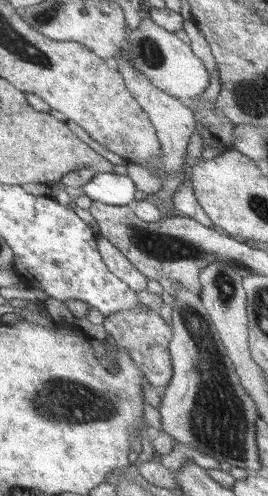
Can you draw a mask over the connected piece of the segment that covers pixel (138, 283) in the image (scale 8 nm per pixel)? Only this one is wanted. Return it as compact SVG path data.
M97 235L99 250L111 272L137 293L147 290L147 277L108 238Z

